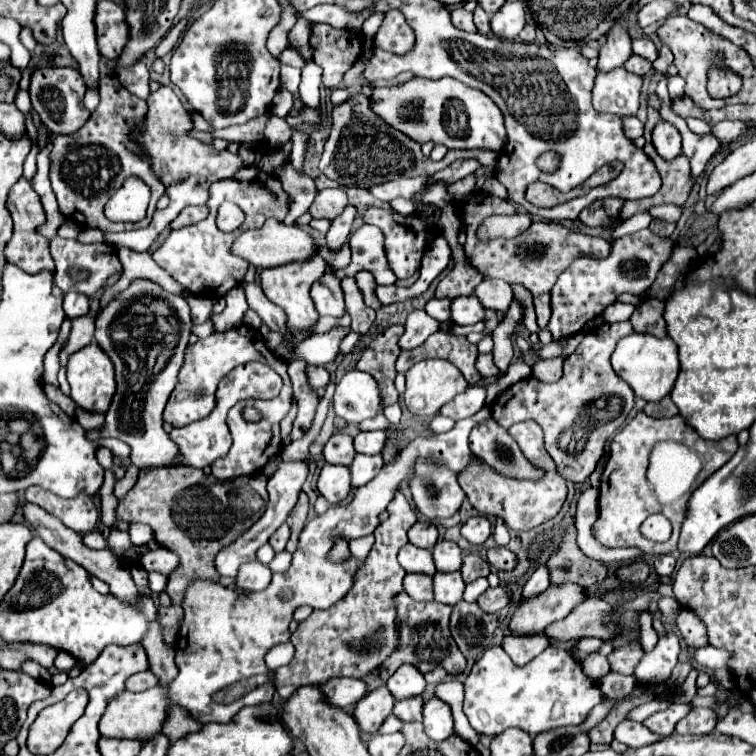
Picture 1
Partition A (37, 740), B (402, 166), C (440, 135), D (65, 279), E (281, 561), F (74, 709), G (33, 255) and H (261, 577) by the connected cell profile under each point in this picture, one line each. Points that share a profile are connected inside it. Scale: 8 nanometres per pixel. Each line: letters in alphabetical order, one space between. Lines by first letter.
A F
B
C
D
E
G
H

